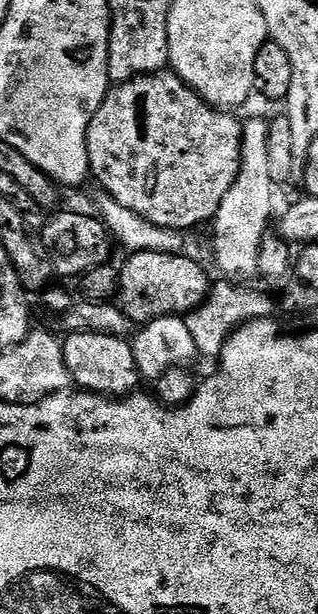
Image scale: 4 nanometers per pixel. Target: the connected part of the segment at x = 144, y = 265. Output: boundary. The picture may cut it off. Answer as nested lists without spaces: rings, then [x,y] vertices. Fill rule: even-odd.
[[[134,251],[128,258],[120,264],[121,278],[115,299],[134,325],[144,325],[164,315],[185,317],[204,302],[210,291],[211,279],[205,276],[204,269],[195,260],[185,259],[184,254]]]

